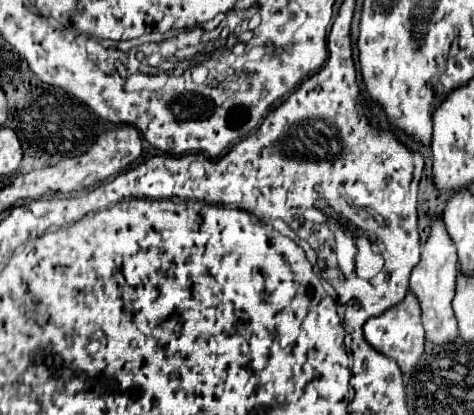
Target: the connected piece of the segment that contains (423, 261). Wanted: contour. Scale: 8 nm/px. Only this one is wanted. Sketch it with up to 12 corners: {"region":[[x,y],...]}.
{"region":[[430,223],[410,289],[434,345],[458,335],[454,241]]}

